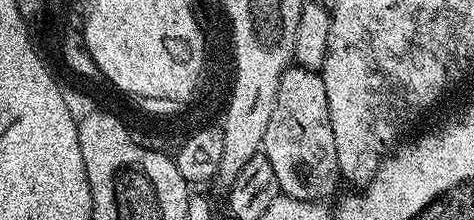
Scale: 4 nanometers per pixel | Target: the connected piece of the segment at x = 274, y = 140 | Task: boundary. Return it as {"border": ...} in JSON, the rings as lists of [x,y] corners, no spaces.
{"border":[[[293,63],[282,75],[262,154],[270,159],[270,167],[278,175],[281,194],[290,199],[324,203],[335,191],[336,184],[341,184],[338,151],[334,151],[334,131],[326,107],[326,83],[317,70]]]}

